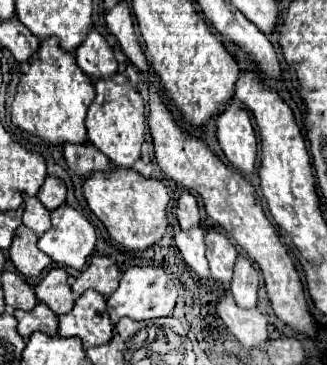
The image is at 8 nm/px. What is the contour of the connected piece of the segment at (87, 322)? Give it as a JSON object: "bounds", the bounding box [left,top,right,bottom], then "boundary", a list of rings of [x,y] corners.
{"bounds":[58,291,114,349],"boundary":[[[86,291],[76,299],[70,313],[60,315],[58,335],[80,337],[84,349],[104,345],[114,337],[114,325],[106,313],[106,297],[98,291]]]}

